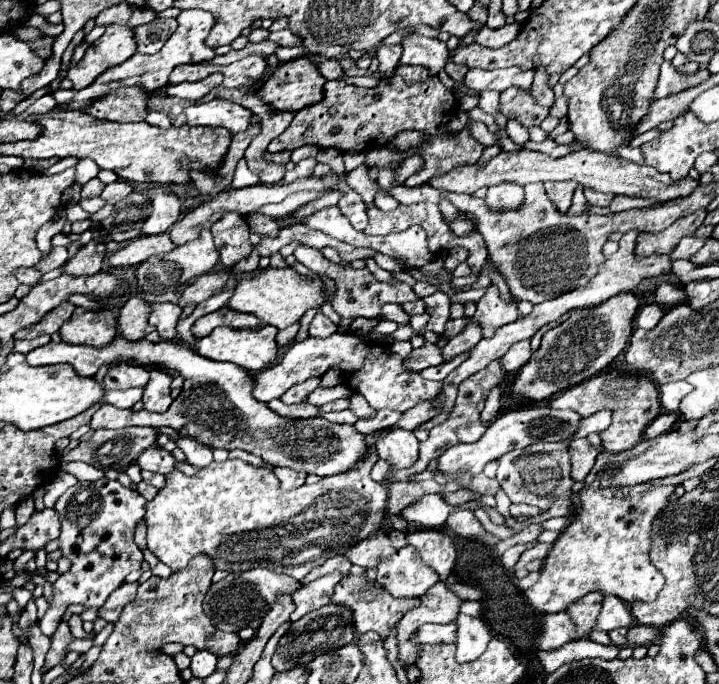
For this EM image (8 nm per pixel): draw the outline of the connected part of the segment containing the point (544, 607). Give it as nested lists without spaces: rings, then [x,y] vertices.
[[[600,473],[596,477],[596,481],[580,493],[580,501],[582,501],[584,511],[574,515],[572,523],[560,533],[558,541],[554,543],[552,551],[548,553],[548,557],[544,561],[540,581],[526,591],[526,597],[528,597],[530,605],[536,607],[538,611],[544,611],[544,613],[566,611],[566,607],[570,603],[578,601],[580,597],[584,597],[592,591],[600,591],[602,595],[616,595],[624,603],[630,603],[630,605],[634,601],[650,603],[658,597],[658,593],[664,585],[664,575],[650,563],[650,557],[648,557],[650,529],[652,529],[654,517],[668,505],[668,495],[674,493],[674,485],[652,487],[652,485],[644,483],[644,485],[638,485],[638,487],[600,489],[598,483],[600,483]]]

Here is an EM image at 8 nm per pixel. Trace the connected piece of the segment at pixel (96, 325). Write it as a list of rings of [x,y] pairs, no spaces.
[[[76,307],[70,321],[60,329],[62,341],[88,347],[106,347],[116,337],[116,317],[110,309],[88,311]]]

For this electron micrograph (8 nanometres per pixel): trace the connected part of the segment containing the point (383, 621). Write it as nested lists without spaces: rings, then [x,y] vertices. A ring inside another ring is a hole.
[[[348,575],[336,585],[332,601],[346,605],[354,611],[354,625],[356,625],[358,633],[376,631],[384,639],[390,635],[392,627],[398,623],[398,619],[402,615],[406,615],[410,609],[420,605],[420,599],[396,599],[396,597],[388,595],[388,591],[384,591],[384,587],[378,587],[376,583],[370,583],[366,577],[356,577],[356,575]]]

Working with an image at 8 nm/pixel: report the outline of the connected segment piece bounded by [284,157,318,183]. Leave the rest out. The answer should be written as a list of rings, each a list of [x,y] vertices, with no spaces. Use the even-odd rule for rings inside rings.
[[[302,159],[300,163],[296,163],[296,167],[292,169],[292,171],[288,171],[286,175],[284,175],[284,183],[292,183],[294,179],[300,179],[300,177],[308,177],[308,175],[312,175],[314,173],[314,167],[316,167],[316,159]]]

